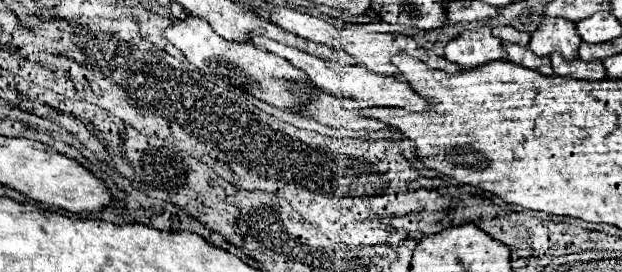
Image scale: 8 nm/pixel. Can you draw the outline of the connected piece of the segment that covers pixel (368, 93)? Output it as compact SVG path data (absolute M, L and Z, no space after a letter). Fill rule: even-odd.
M253 33L249 37L249 41L257 47L263 47L263 49L287 59L291 65L301 69L315 87L319 87L327 93L363 101L363 103L367 103L367 107L387 107L387 105L391 105L391 107L405 107L407 111L427 111L427 101L423 97L419 97L405 81L401 81L393 75L377 75L377 73L371 73L369 69L365 69L361 65L347 65L345 67L345 65L339 65L337 61L321 59L321 57L315 57L315 55L309 55L309 53L303 53L301 49L287 47L287 45L281 45L277 41L273 41L273 39L253 35Z

